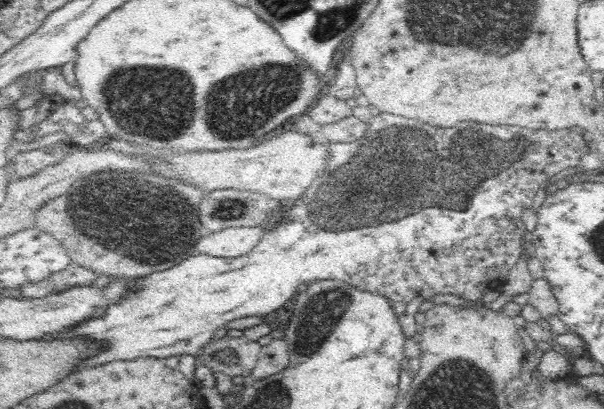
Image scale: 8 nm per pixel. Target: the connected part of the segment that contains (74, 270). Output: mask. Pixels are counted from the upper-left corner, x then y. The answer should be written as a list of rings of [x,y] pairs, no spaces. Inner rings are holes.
[[[71,262],[64,270],[40,282],[21,288],[25,298],[44,298],[75,286],[91,286],[99,275],[89,268]]]

